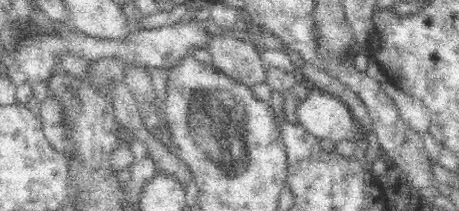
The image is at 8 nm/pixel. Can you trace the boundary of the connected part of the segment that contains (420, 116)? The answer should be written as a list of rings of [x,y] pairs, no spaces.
[[[382,80],[380,85],[385,94],[394,100],[405,125],[420,135],[427,133],[430,117],[421,100],[401,92],[391,82]]]

